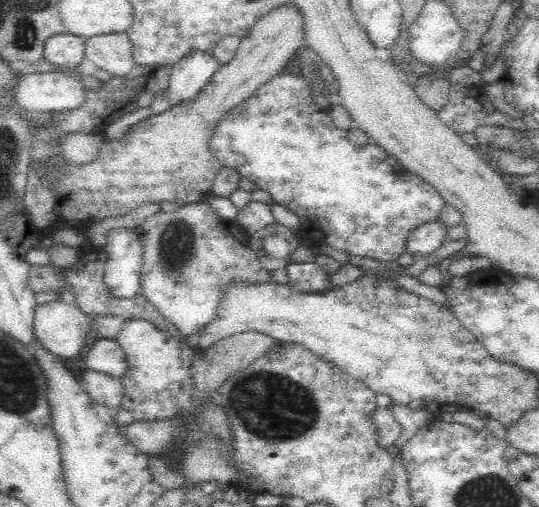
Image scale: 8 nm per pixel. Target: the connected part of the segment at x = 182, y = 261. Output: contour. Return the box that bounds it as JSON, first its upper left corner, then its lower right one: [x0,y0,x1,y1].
[136,202,270,332]

